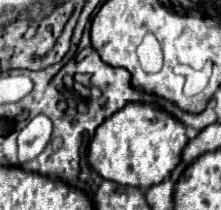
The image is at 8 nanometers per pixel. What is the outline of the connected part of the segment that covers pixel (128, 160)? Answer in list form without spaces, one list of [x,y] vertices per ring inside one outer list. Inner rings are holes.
[[[129,102],[121,112],[115,112],[97,128],[89,144],[89,166],[107,180],[117,184],[147,190],[163,182],[179,164],[179,156],[187,146],[185,126],[167,112],[157,110],[145,102]]]

